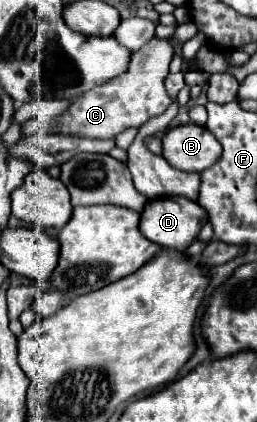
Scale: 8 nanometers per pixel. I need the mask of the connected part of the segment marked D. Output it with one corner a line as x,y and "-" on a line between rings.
173,196
173,198
157,198
145,204
145,210
141,214
141,234
149,238
151,242
157,242
159,246
165,246
169,250
185,252
189,244
195,240
203,224
207,224
209,218
201,206
189,198

